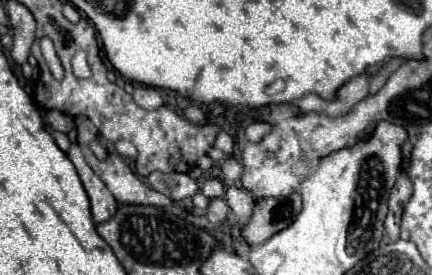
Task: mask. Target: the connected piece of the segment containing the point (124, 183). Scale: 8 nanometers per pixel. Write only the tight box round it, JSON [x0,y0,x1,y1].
[84,148,172,206]

